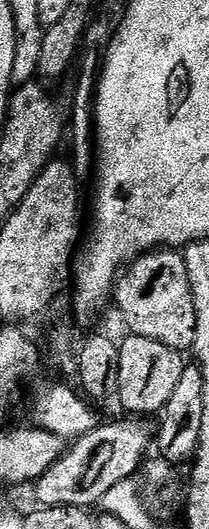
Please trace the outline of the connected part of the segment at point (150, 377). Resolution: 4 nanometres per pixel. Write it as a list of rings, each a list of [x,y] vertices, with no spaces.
[[[131,334],[125,335],[125,340],[119,341],[118,354],[118,390],[116,396],[125,408],[125,413],[135,414],[140,418],[151,417],[163,412],[166,402],[174,394],[178,382],[182,379],[182,370],[186,360],[179,352],[170,346],[162,346],[162,342],[154,342],[154,338],[142,338]]]

